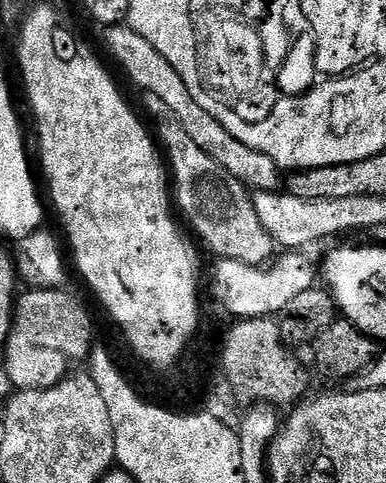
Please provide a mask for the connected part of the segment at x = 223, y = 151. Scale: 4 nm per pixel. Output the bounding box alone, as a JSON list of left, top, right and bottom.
[106,26,281,193]

